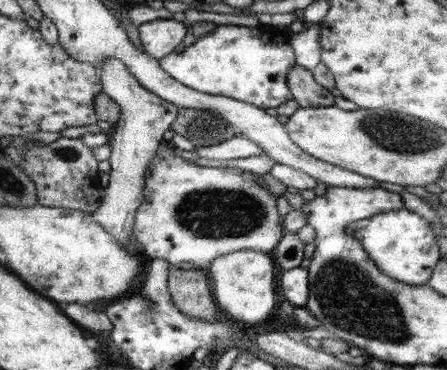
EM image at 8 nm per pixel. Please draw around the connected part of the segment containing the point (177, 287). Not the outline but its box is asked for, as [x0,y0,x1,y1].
[168,265,222,320]

